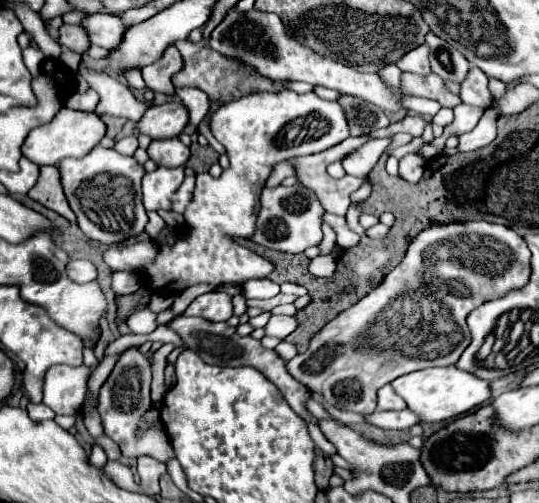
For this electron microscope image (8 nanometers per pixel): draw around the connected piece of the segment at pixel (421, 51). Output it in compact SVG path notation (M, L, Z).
M420 45L412 51L408 51L402 59L396 63L402 71L418 73L418 75L430 75L430 61L428 61L428 47Z

